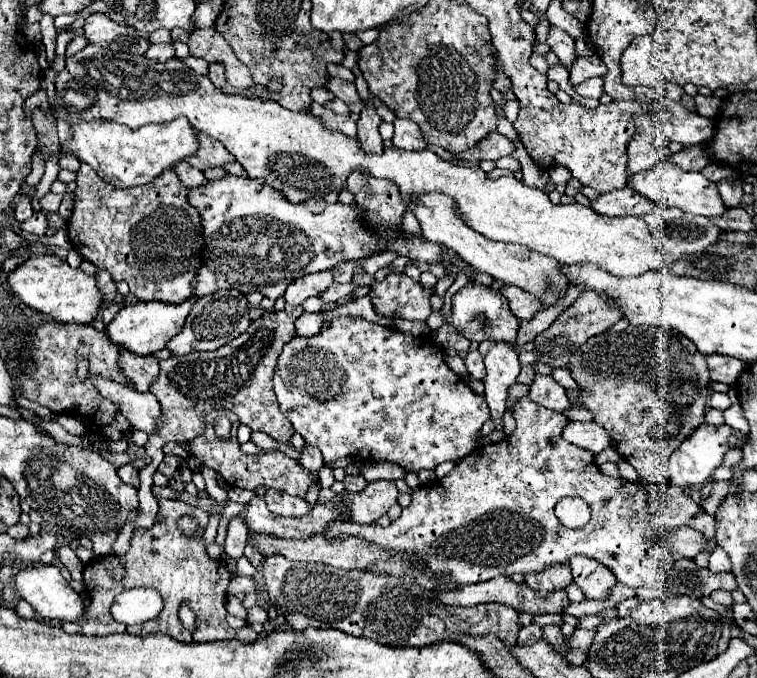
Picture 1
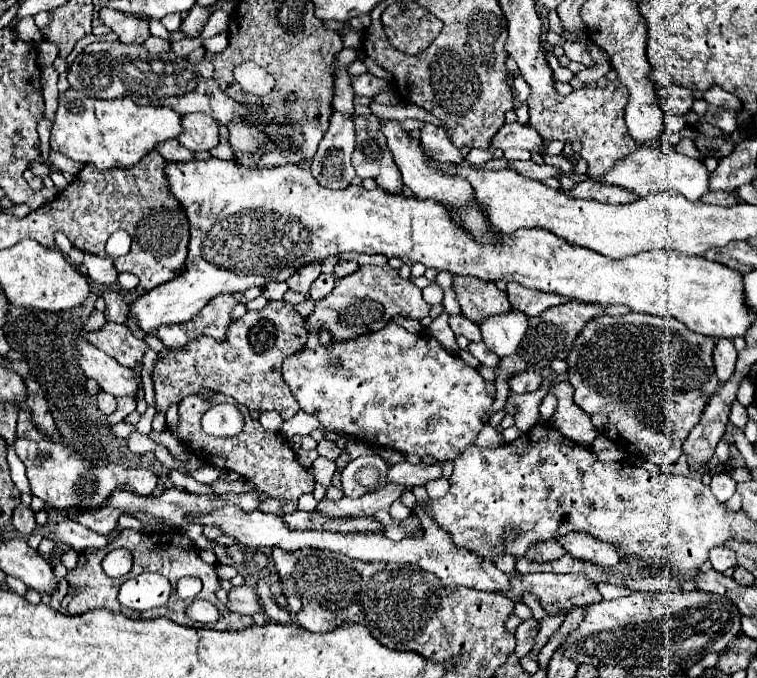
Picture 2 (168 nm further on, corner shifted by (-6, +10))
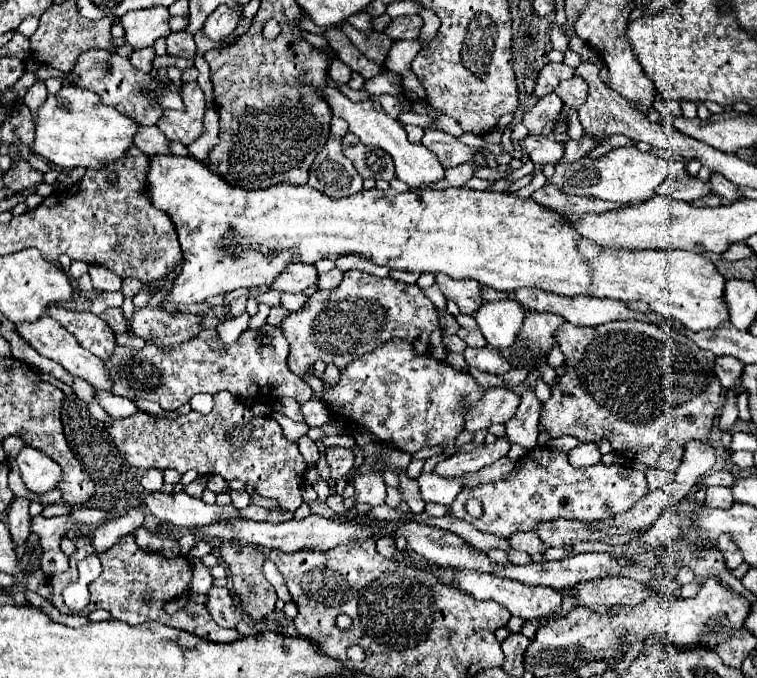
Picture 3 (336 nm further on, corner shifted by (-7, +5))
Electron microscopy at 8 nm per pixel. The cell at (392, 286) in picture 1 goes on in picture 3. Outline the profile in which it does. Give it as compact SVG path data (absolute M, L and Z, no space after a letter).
M348 270L334 290L314 292L302 310L288 314L280 324L280 330L290 344L288 368L300 378L312 372L316 360L344 370L352 360L372 352L388 340L400 338L414 342L420 332L434 332L436 328L438 310L416 284L378 278L362 270Z

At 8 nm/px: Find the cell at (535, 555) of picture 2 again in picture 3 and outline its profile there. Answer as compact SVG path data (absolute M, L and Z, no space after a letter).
M530 530L530 532L516 532L510 536L510 546L514 550L522 550L526 554L534 554L534 552L544 552L546 546L544 542L540 542L540 538Z

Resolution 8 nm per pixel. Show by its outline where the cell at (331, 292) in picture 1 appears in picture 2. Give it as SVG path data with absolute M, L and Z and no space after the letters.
M329 273L329 275L319 275L317 281L311 285L309 293L307 293L307 299L313 299L313 301L319 301L323 297L327 297L327 293L331 293L331 289L335 289L335 275Z

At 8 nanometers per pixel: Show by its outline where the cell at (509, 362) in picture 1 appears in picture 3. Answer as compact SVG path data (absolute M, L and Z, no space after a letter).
M496 300L482 304L474 314L474 320L492 348L508 348L516 340L516 332L524 322L524 310L516 300Z

